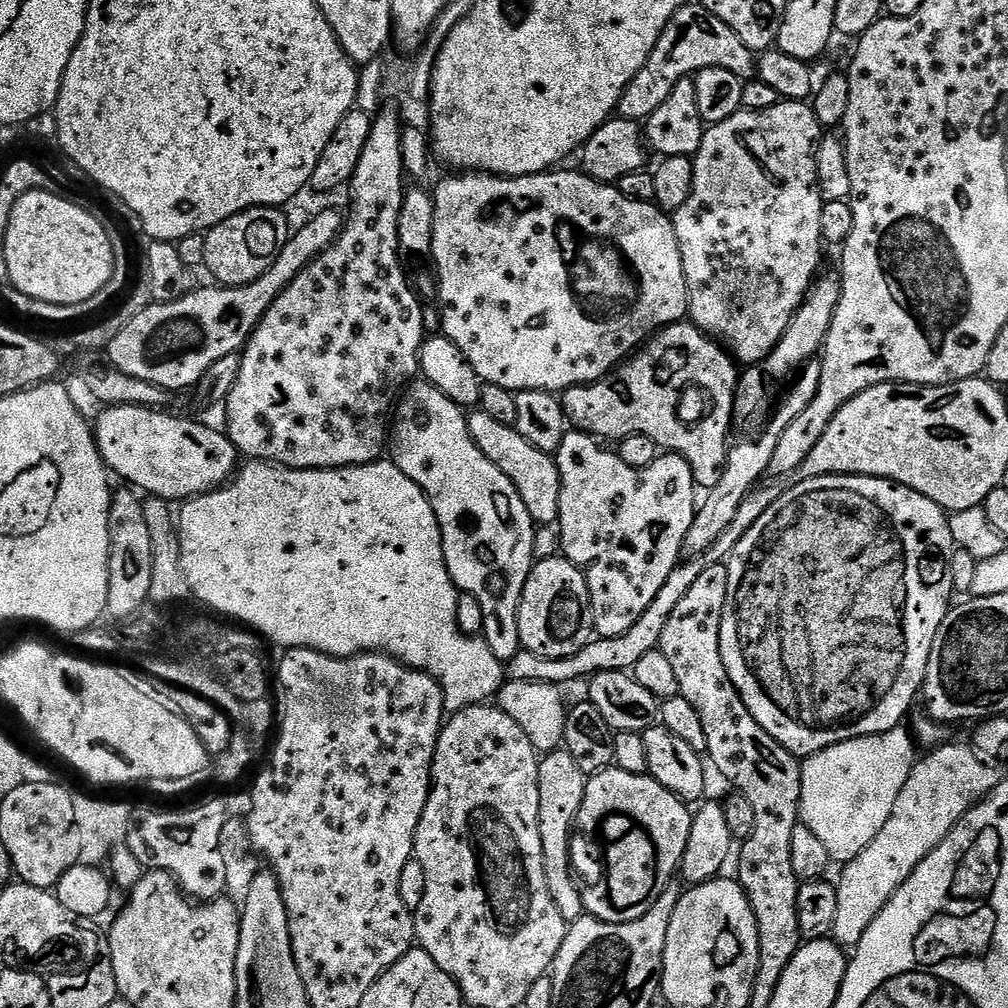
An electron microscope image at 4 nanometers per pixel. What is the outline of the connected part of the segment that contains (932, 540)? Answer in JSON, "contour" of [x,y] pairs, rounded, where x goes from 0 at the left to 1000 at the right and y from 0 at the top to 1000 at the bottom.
{"contour":[[[813,472],[790,478],[783,488],[776,489],[767,500],[765,497],[759,503],[756,514],[740,526],[720,557],[724,585],[714,626],[716,657],[720,661],[720,669],[724,669],[724,677],[728,677],[736,696],[740,696],[744,708],[748,708],[752,720],[756,720],[756,724],[760,724],[760,728],[764,728],[764,732],[772,735],[781,746],[791,752],[801,752],[819,744],[824,738],[875,728],[898,717],[897,709],[904,704],[905,697],[909,690],[911,694],[917,682],[919,661],[923,657],[923,645],[927,641],[931,621],[935,621],[946,595],[944,570],[940,564],[946,541],[940,514],[941,509],[923,498],[923,494],[883,476],[870,472]]]}

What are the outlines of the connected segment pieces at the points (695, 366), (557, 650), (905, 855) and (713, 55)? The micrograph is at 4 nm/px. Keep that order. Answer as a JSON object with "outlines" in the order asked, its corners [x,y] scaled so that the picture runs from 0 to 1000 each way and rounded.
{"outlines":[[[[676,319],[674,321],[665,321],[662,325],[655,326],[650,333],[646,334],[628,352],[626,355],[619,358],[618,361],[607,366],[602,373],[597,374],[596,377],[590,377],[587,381],[578,381],[577,383],[569,383],[563,385],[556,393],[556,401],[560,404],[560,410],[563,416],[564,422],[572,429],[579,429],[582,433],[590,433],[596,438],[614,438],[620,437],[622,433],[629,431],[637,431],[641,435],[645,435],[651,439],[652,445],[662,446],[667,450],[674,450],[678,452],[680,458],[685,462],[685,466],[690,475],[691,485],[701,486],[712,482],[712,478],[716,475],[718,463],[722,457],[722,446],[724,443],[724,436],[722,437],[722,428],[726,425],[726,404],[731,404],[732,394],[730,391],[730,383],[732,380],[732,361],[729,356],[711,338],[702,333],[696,326],[691,325],[686,319]]],[[[556,552],[545,556],[532,556],[529,559],[527,569],[524,570],[522,581],[518,585],[516,604],[514,605],[514,629],[519,646],[529,647],[542,654],[568,651],[573,649],[573,645],[577,645],[577,641],[584,639],[589,633],[587,598],[585,597],[583,575],[578,566],[570,563],[565,557]]],[[[938,736],[922,746],[922,750],[914,749],[905,759],[903,772],[899,772],[879,819],[871,823],[871,831],[851,851],[836,858],[837,866],[829,877],[831,903],[824,932],[838,942],[847,942],[855,935],[863,915],[871,911],[899,871],[939,831],[952,813],[992,778],[994,767],[988,763],[991,761],[973,752],[963,741]]],[[[682,3],[670,12],[665,22],[655,31],[653,42],[649,44],[641,64],[622,83],[614,99],[612,112],[620,119],[642,120],[645,113],[661,101],[673,81],[697,68],[722,69],[741,81],[751,76],[751,61],[749,53],[743,50],[720,22],[700,10],[697,4]]]]}

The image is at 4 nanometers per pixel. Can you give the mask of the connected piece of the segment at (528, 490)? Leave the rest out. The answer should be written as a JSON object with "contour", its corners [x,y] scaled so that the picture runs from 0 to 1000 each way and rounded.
{"contour":[[[468,407],[463,410],[464,426],[466,435],[510,478],[518,498],[522,498],[522,506],[526,506],[526,514],[533,522],[548,522],[556,515],[556,491],[558,490],[558,478],[556,477],[556,467],[552,461],[552,453],[547,448],[534,446],[534,442],[526,442],[518,431],[514,431],[512,425],[498,423],[498,419],[493,419],[486,415],[486,411],[475,407]]]}

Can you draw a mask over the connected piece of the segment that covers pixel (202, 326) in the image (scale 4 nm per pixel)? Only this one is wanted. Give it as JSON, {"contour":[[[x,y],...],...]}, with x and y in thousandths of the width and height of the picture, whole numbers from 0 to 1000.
{"contour":[[[313,210],[304,223],[287,233],[280,252],[251,282],[238,286],[225,284],[195,285],[188,294],[168,302],[152,300],[133,314],[105,346],[106,360],[130,375],[140,376],[167,388],[182,390],[193,386],[208,363],[226,351],[237,350],[251,327],[258,321],[264,308],[277,296],[288,279],[309,258],[324,248],[343,221],[333,210]]]}

